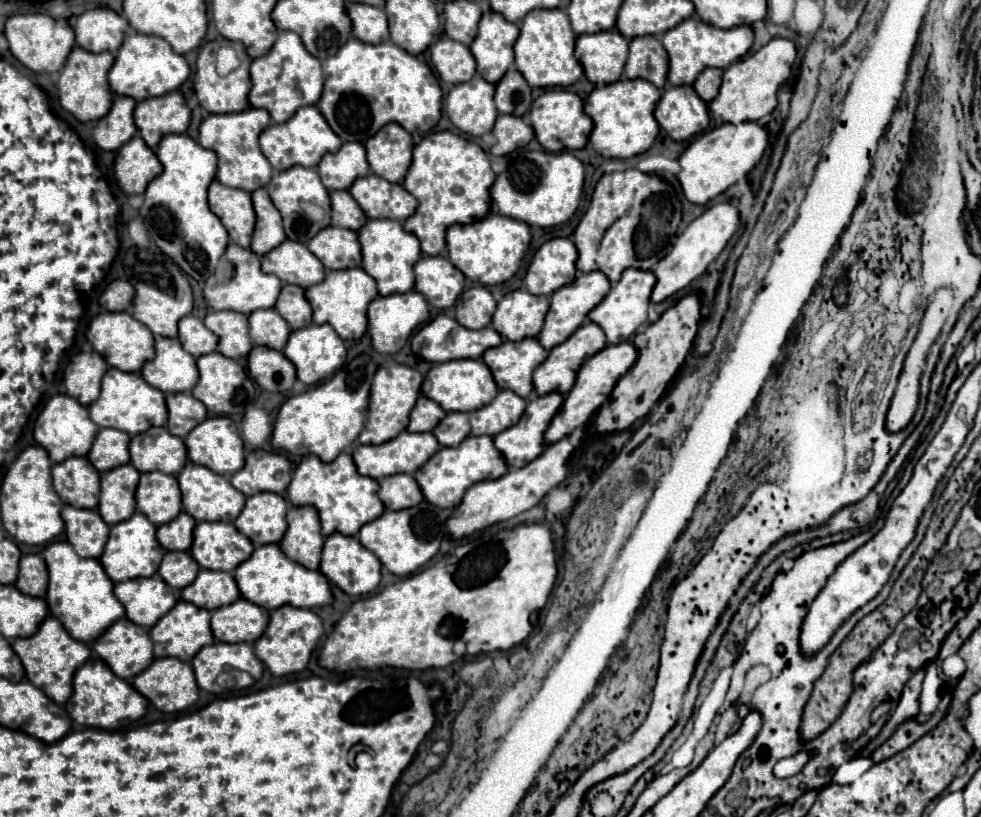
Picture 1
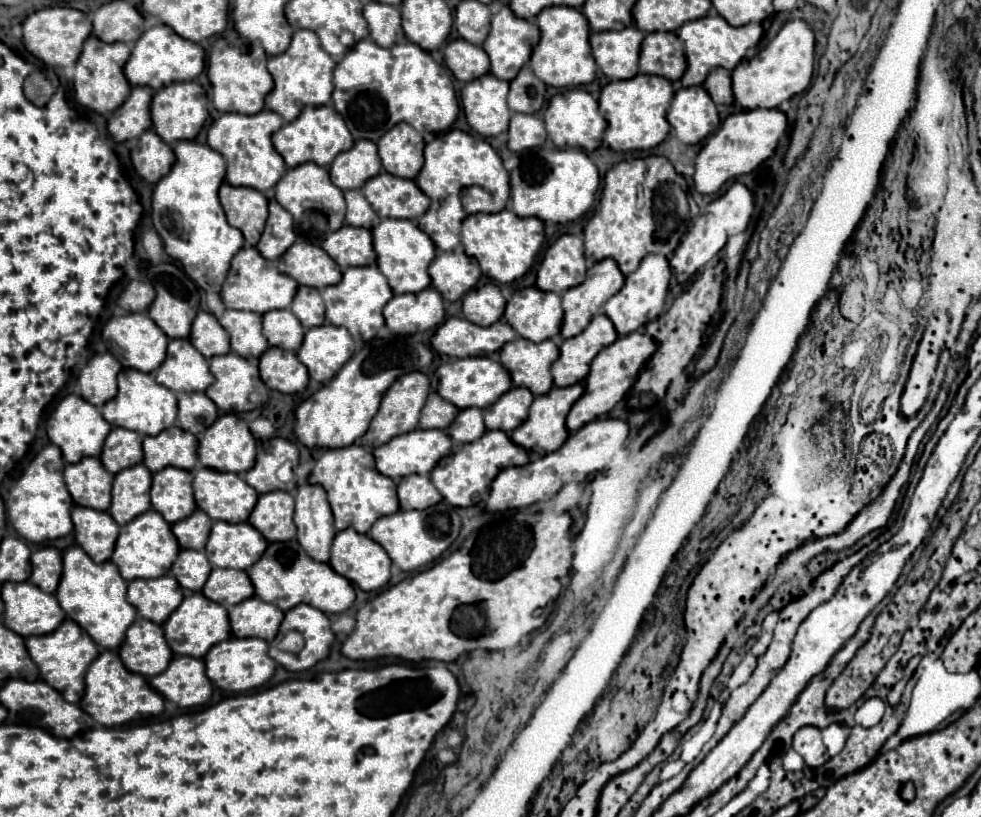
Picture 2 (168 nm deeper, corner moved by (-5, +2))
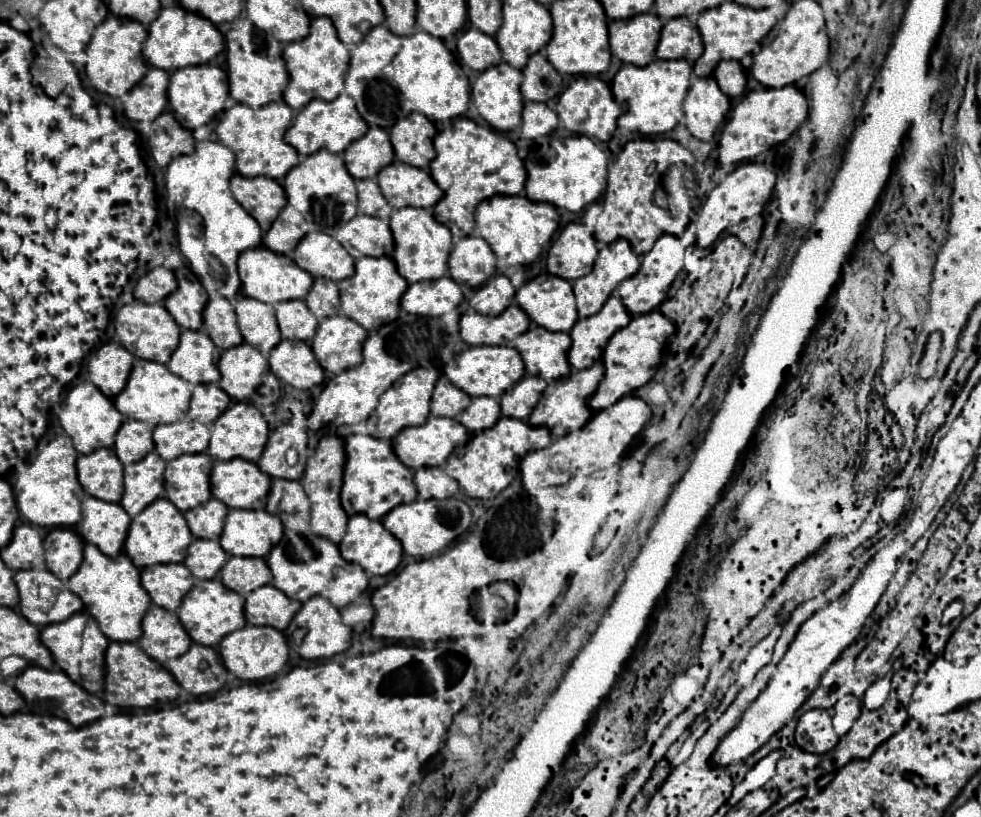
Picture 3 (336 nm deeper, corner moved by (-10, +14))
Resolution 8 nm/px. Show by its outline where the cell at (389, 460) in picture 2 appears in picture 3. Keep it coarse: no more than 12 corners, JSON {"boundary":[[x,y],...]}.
{"boundary":[[429,416],[391,440],[407,468],[441,464],[467,438],[453,418]]}

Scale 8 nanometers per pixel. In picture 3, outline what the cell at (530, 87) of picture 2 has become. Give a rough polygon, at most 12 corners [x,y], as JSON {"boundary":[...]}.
{"boundary":[[543,52],[523,68],[525,100],[545,102],[559,94],[561,74]]}

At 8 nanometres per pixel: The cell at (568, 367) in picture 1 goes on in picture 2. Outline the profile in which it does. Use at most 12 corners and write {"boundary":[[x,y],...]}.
{"boundary":[[606,314],[566,338],[552,364],[556,386],[582,382],[618,332]]}

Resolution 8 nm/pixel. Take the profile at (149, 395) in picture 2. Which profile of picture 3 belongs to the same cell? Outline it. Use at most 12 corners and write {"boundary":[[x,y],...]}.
{"boundary":[[135,358],[113,404],[123,416],[175,422],[189,386],[165,364]]}

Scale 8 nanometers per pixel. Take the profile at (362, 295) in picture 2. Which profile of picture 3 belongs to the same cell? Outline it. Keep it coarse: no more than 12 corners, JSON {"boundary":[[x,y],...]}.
{"boundary":[[387,256],[355,260],[337,282],[341,312],[373,330],[407,282]]}

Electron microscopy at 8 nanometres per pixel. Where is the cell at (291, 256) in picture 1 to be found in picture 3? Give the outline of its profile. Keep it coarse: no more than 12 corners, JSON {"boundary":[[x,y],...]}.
{"boundary":[[307,232],[291,252],[311,276],[341,280],[353,258],[323,232]]}

